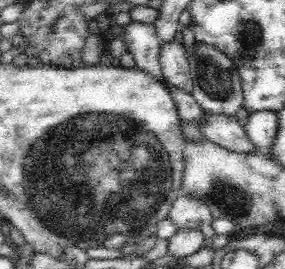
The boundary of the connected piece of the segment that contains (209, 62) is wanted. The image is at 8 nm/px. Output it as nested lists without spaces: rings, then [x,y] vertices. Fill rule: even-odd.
[[[182,32],[176,34],[175,40],[184,46],[185,52],[187,52],[190,75],[194,81],[191,94],[198,101],[202,110],[214,114],[234,115],[243,106],[243,88],[236,66],[233,65],[230,58],[226,54],[220,53],[215,46],[196,40],[187,45],[184,37],[182,38]],[[187,47],[194,48],[192,54],[188,54]]]

